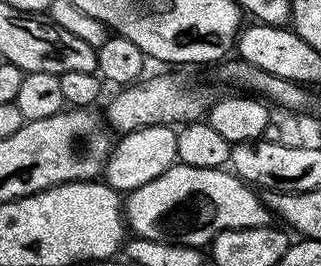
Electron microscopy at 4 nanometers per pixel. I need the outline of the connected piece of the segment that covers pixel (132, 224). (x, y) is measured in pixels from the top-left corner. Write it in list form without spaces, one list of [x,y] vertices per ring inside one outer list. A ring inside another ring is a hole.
[[[177,162],[175,167],[166,169],[166,173],[162,173],[162,177],[154,177],[154,181],[146,181],[146,185],[127,192],[123,209],[127,230],[133,236],[150,241],[181,243],[199,248],[211,244],[212,238],[223,231],[243,227],[246,229],[267,227],[274,219],[263,198],[244,180],[233,175],[231,170],[194,169],[181,162]]]

